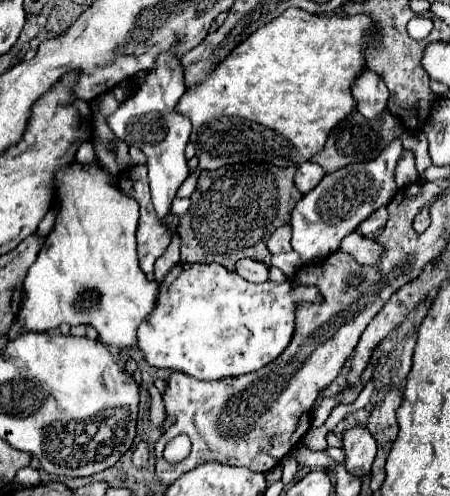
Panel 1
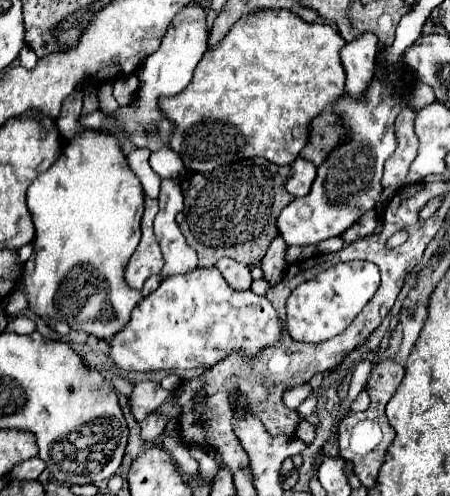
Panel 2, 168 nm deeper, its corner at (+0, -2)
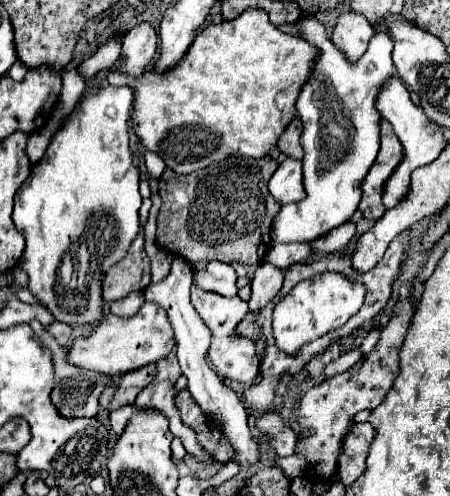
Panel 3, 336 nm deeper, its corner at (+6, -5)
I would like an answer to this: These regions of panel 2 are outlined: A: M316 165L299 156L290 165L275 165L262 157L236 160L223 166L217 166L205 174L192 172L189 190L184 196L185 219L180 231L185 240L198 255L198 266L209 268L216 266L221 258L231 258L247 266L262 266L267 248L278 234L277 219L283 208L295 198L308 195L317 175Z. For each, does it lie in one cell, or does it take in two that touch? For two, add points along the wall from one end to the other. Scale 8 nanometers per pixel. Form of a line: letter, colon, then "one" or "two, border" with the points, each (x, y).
A: two, border (290, 165), (290, 171), (284, 187), (296, 197)

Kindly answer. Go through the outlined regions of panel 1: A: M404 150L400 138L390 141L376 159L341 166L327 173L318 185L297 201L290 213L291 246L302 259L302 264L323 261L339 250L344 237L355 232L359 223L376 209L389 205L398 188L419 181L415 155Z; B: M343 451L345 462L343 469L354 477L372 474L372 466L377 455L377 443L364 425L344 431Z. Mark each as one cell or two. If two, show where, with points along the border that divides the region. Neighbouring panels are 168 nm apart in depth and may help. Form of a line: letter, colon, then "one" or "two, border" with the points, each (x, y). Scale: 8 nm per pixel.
A: two, border (403, 149), (398, 157), (393, 173), (394, 183), (398, 187)
B: one

